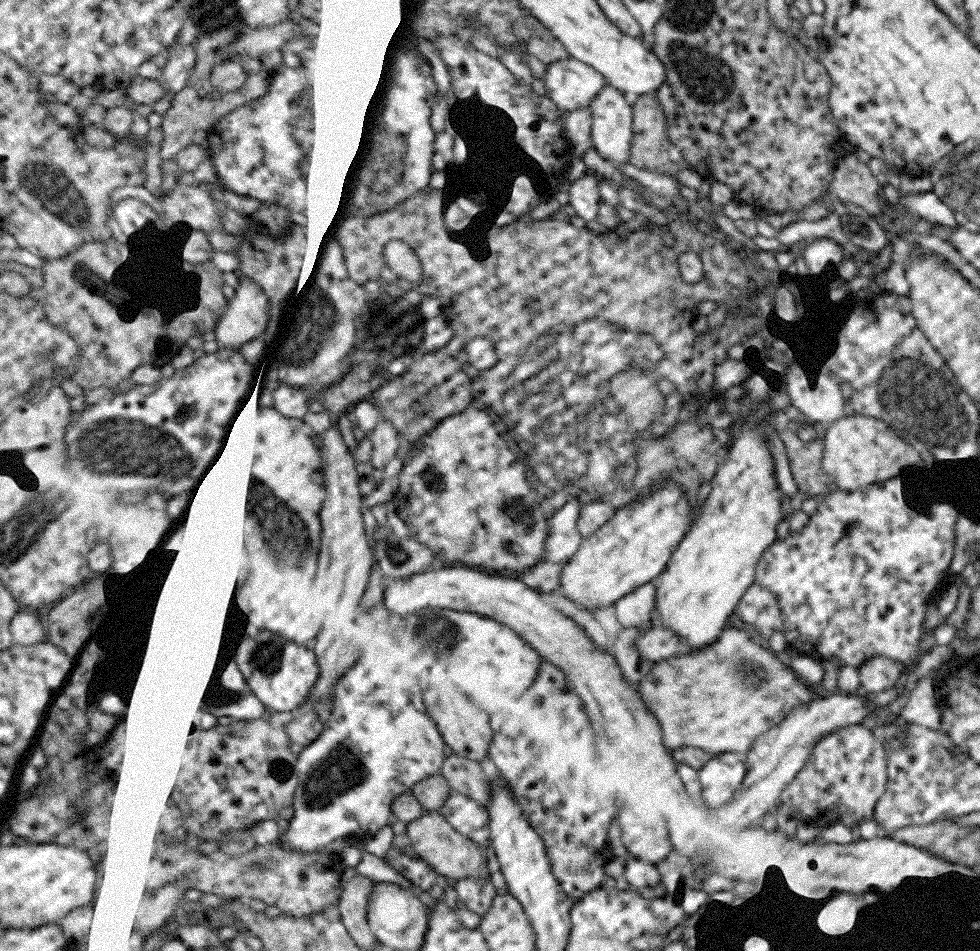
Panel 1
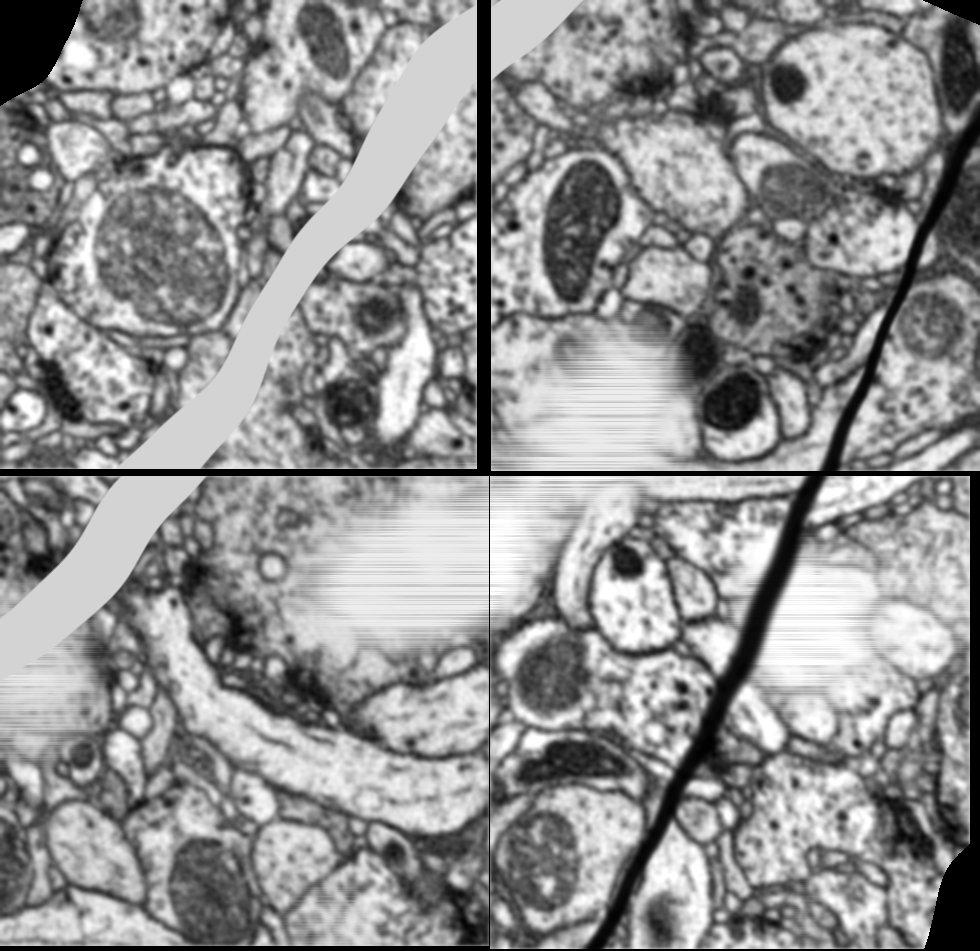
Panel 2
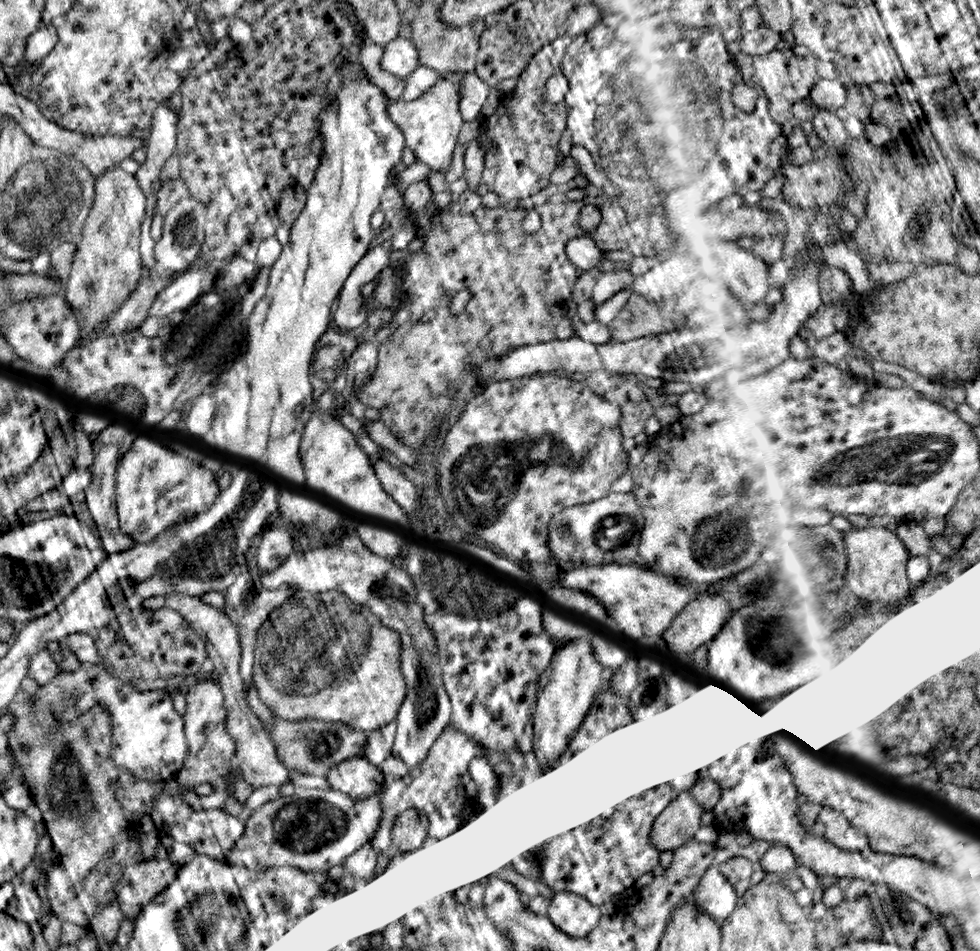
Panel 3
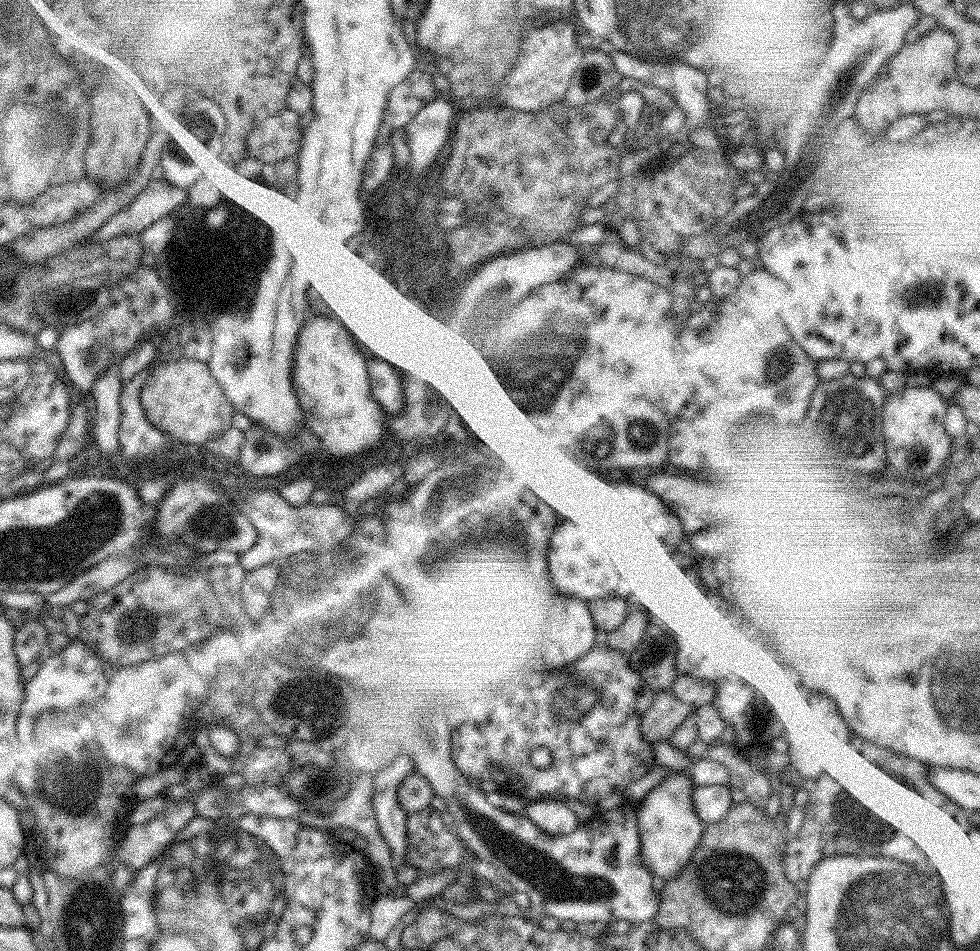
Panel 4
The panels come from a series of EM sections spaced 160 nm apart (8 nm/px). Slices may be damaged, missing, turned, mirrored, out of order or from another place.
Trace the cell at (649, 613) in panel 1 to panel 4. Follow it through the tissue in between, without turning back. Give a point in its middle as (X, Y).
(381, 477)

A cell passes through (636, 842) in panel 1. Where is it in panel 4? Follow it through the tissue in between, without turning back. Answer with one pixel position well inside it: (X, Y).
(414, 794)

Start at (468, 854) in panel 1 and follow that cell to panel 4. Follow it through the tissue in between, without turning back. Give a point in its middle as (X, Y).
(665, 714)

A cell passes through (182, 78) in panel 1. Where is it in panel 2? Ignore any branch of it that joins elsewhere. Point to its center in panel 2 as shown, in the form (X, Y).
(124, 108)

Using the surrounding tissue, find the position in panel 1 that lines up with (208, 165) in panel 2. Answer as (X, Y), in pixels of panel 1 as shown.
(229, 142)

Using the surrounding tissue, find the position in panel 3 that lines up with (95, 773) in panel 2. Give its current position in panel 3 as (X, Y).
(171, 260)

